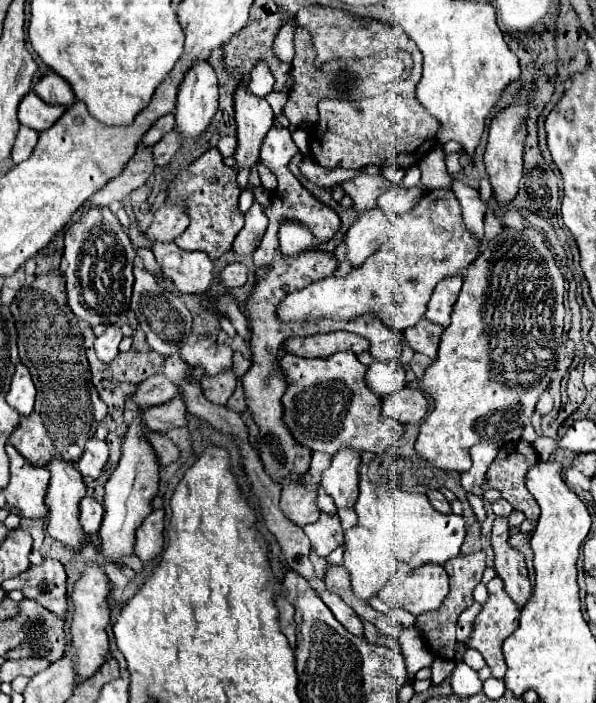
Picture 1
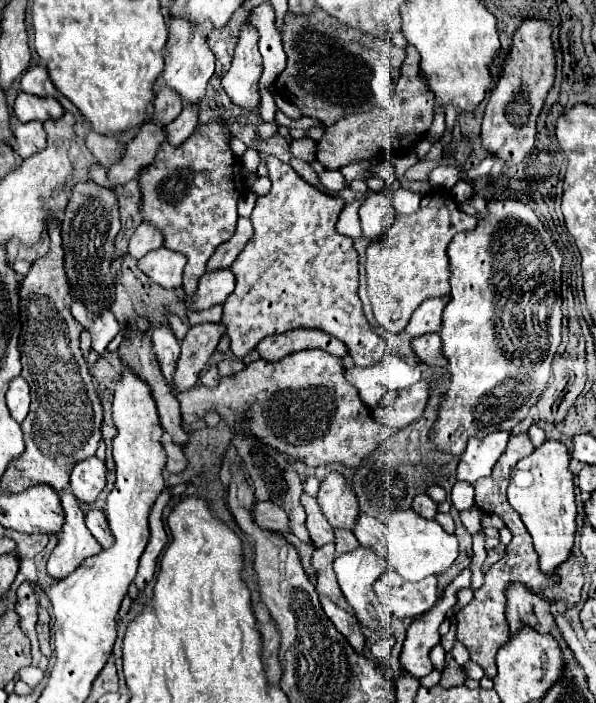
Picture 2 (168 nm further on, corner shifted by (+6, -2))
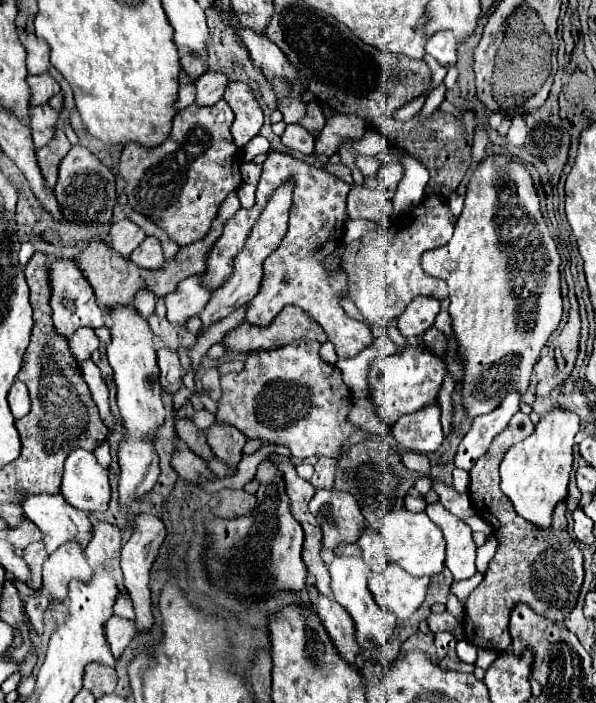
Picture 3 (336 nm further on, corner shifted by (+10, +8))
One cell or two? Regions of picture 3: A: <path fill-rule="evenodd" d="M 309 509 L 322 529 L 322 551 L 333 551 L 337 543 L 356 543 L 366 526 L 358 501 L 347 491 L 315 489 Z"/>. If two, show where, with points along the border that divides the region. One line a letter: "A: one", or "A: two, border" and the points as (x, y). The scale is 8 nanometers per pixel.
A: one

